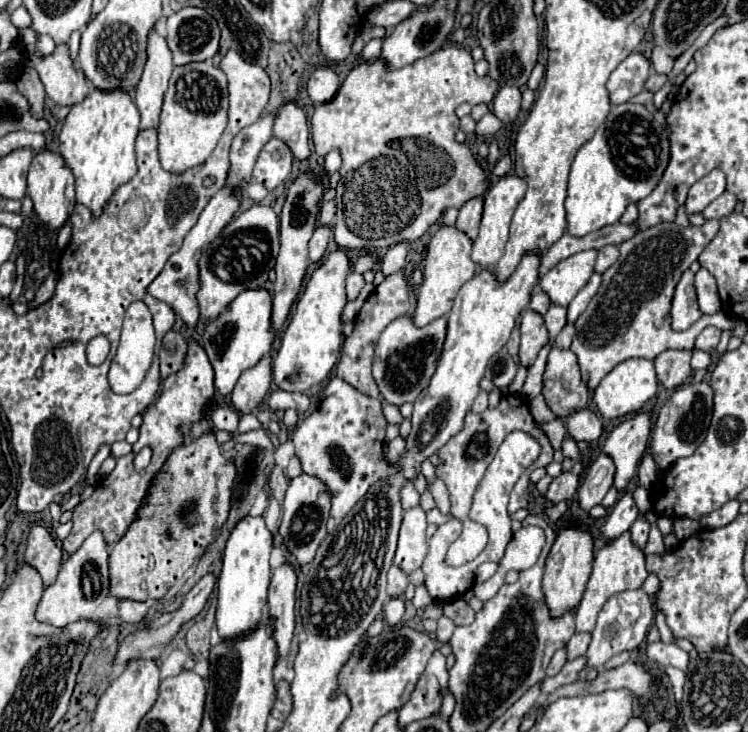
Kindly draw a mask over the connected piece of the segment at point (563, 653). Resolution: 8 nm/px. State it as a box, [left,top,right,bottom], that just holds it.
[547,648,567,676]

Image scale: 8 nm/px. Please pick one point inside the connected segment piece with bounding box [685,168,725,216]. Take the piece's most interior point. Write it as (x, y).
(703, 192)

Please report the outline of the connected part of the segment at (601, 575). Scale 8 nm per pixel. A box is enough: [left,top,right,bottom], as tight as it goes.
[575,532,649,632]

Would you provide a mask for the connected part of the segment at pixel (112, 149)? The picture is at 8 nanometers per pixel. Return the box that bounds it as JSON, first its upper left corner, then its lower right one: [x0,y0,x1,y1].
[59,88,139,214]

